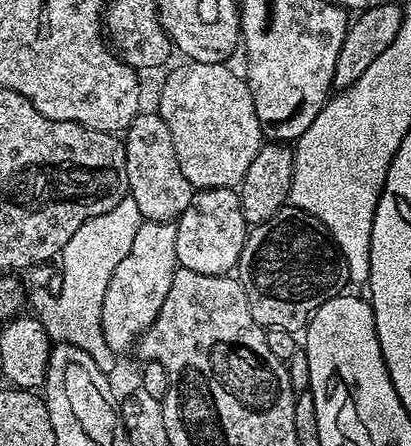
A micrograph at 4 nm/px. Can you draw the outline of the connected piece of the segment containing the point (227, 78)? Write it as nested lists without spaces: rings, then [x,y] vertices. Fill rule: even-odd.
[[[198,61],[181,64],[185,65],[168,70],[170,73],[161,85],[161,94],[155,105],[156,113],[161,116],[163,123],[167,123],[167,131],[171,131],[171,143],[175,143],[175,159],[179,159],[179,171],[187,175],[187,183],[191,183],[197,191],[240,186],[243,175],[247,175],[247,167],[251,167],[251,159],[255,159],[263,144],[261,124],[255,115],[255,103],[245,78],[240,72],[232,73],[228,64]]]

